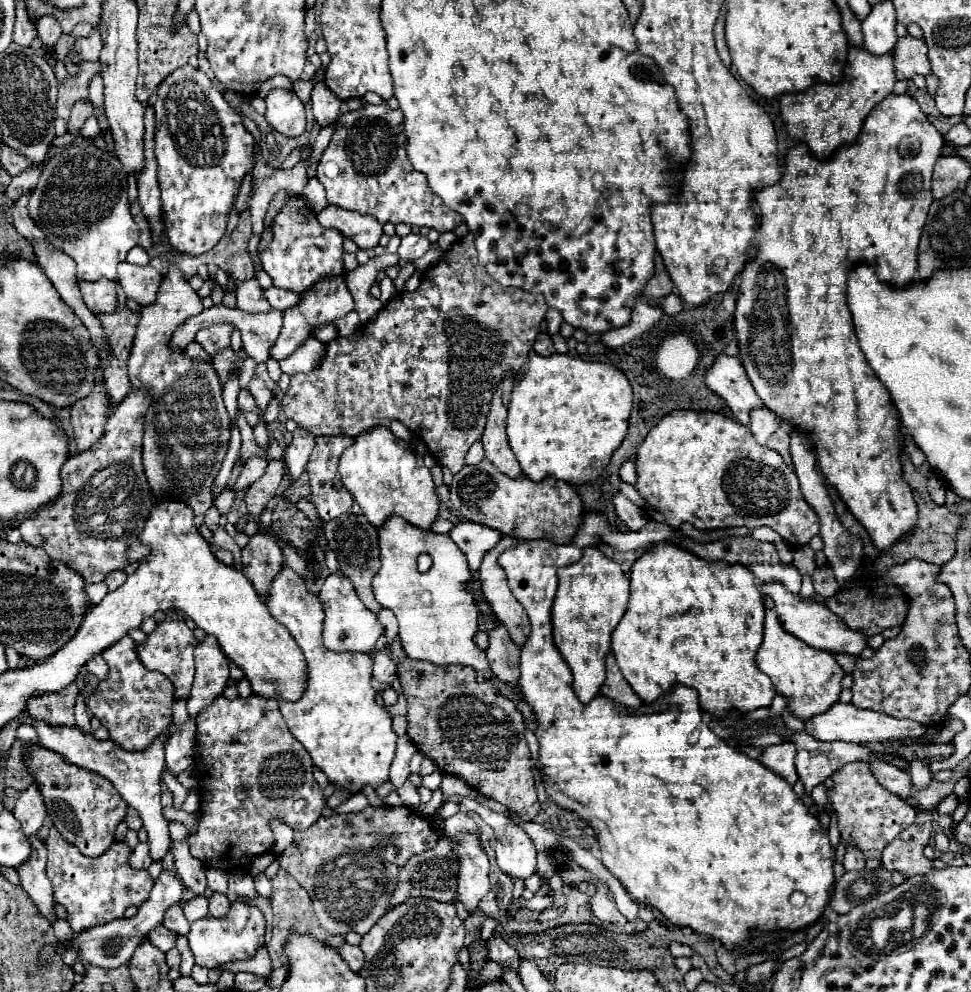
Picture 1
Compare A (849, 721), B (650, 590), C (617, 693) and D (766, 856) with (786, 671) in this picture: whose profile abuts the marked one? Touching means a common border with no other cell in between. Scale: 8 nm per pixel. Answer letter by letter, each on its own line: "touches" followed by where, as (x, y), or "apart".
A: touches (822, 712)
B: touches (759, 646)
C: apart
D: apart

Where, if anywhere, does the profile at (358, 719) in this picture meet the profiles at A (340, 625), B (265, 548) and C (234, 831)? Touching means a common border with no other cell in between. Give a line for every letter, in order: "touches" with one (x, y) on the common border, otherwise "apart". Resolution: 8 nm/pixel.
A: touches (323, 630)
B: touches (272, 582)
C: touches (292, 734)

